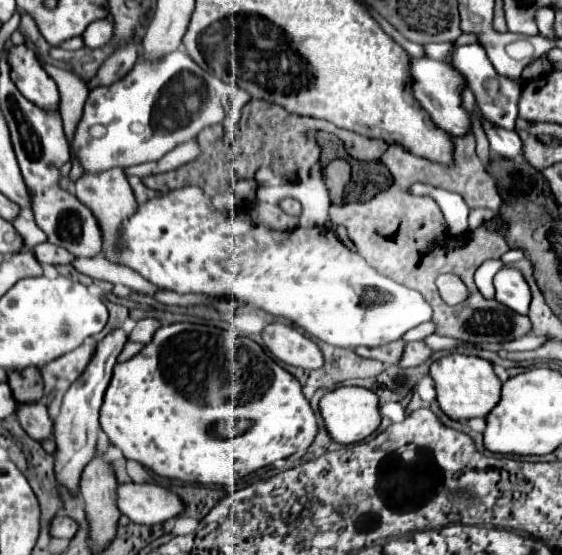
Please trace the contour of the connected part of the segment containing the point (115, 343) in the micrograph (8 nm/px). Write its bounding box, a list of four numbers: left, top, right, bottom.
[53,330,127,496]

